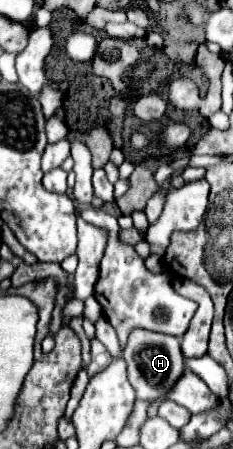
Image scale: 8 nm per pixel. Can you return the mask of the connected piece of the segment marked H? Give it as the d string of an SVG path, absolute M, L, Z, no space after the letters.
M135 328L133 334L129 334L127 346L125 346L125 362L127 362L129 382L139 400L155 400L163 396L165 392L169 392L169 388L185 370L185 360L179 348L179 338L149 332L143 328Z

